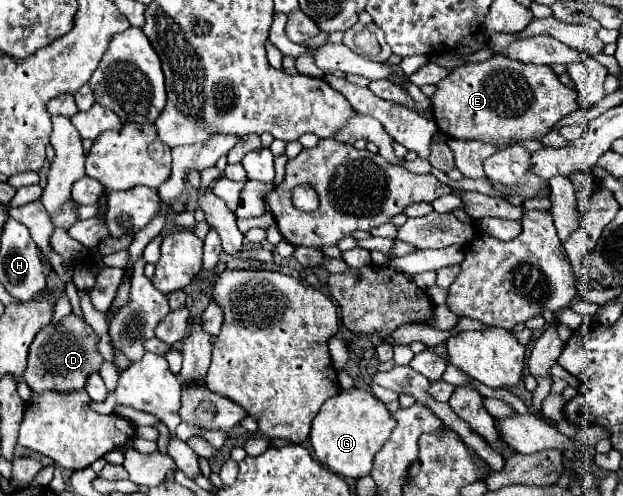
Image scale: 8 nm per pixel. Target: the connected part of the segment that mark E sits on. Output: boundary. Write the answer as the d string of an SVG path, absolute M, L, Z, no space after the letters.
M493 55L483 63L465 63L437 83L431 95L433 119L439 131L461 141L485 141L505 149L515 141L543 139L557 121L579 109L575 89L565 87L549 65L513 61Z

